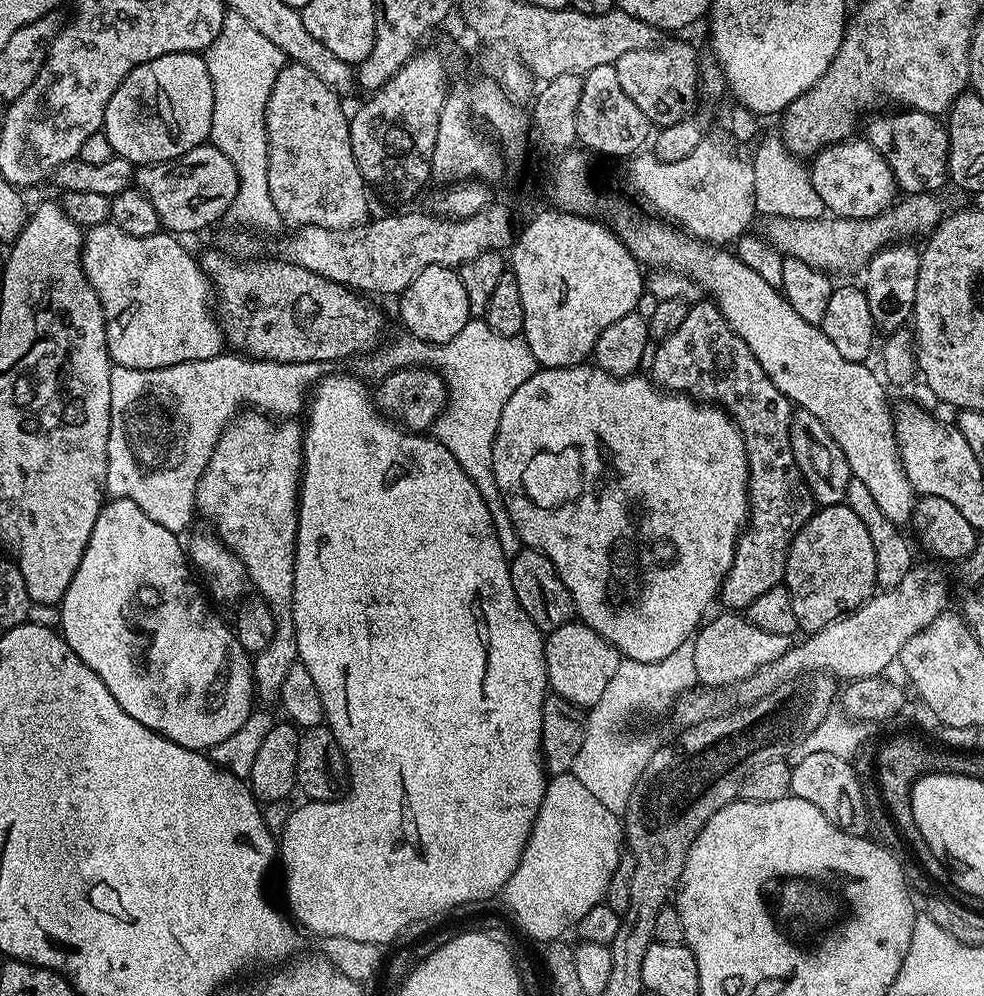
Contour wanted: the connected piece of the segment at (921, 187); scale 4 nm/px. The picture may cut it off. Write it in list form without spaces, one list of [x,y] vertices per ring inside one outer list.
[[[892,110],[868,124],[866,139],[882,154],[904,194],[932,194],[948,180],[948,130],[937,117],[925,112]]]

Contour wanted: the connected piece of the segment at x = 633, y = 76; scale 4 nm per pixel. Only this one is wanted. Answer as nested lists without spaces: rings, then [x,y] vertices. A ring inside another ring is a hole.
[[[662,44],[629,50],[616,60],[615,65],[626,98],[630,98],[654,126],[666,128],[693,111],[692,103],[698,97],[698,53],[688,44]]]

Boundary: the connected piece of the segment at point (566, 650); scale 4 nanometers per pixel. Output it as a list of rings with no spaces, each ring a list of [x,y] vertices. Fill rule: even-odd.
[[[569,622],[551,629],[544,641],[544,657],[549,689],[566,702],[585,710],[592,708],[594,702],[602,698],[622,659],[609,640],[583,622]]]

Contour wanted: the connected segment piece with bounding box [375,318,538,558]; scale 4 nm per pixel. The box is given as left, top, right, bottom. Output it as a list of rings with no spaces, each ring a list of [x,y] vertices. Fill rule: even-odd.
[[[470,318],[454,338],[445,344],[431,344],[419,340],[414,335],[403,334],[385,343],[375,357],[381,373],[395,372],[397,368],[414,368],[423,366],[440,373],[448,388],[448,405],[444,412],[432,425],[431,435],[454,458],[458,458],[458,466],[466,470],[470,482],[478,486],[482,498],[486,501],[486,510],[490,510],[490,518],[494,530],[498,534],[498,542],[502,546],[502,554],[506,557],[517,556],[521,550],[520,535],[506,510],[506,502],[501,500],[494,462],[496,461],[496,435],[498,422],[502,422],[502,410],[506,410],[506,402],[510,402],[510,394],[526,382],[538,371],[538,365],[530,346],[523,335],[503,336],[494,330],[483,318]]]

